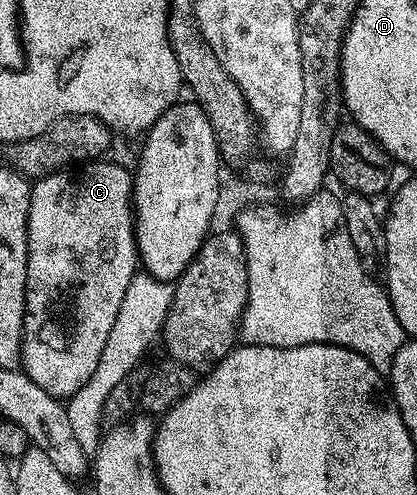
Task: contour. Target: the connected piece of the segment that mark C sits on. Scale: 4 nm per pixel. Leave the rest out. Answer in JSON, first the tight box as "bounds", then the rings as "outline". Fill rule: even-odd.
{"bounds":[20,158,140,398],"outline":[[[107,158],[99,159],[85,165],[83,172],[69,176],[66,170],[57,170],[50,175],[37,177],[30,189],[30,205],[28,206],[28,266],[26,267],[26,313],[22,323],[22,355],[20,357],[21,371],[27,378],[36,382],[48,394],[59,398],[69,398],[74,395],[80,384],[86,384],[92,378],[92,370],[96,370],[96,362],[100,362],[100,354],[104,350],[104,342],[108,342],[108,333],[112,331],[112,322],[116,322],[116,314],[120,310],[120,302],[124,302],[124,290],[128,290],[128,282],[139,271],[140,257],[138,244],[134,240],[134,209],[132,197],[134,194],[134,177],[131,169],[122,164],[113,164]]]}

